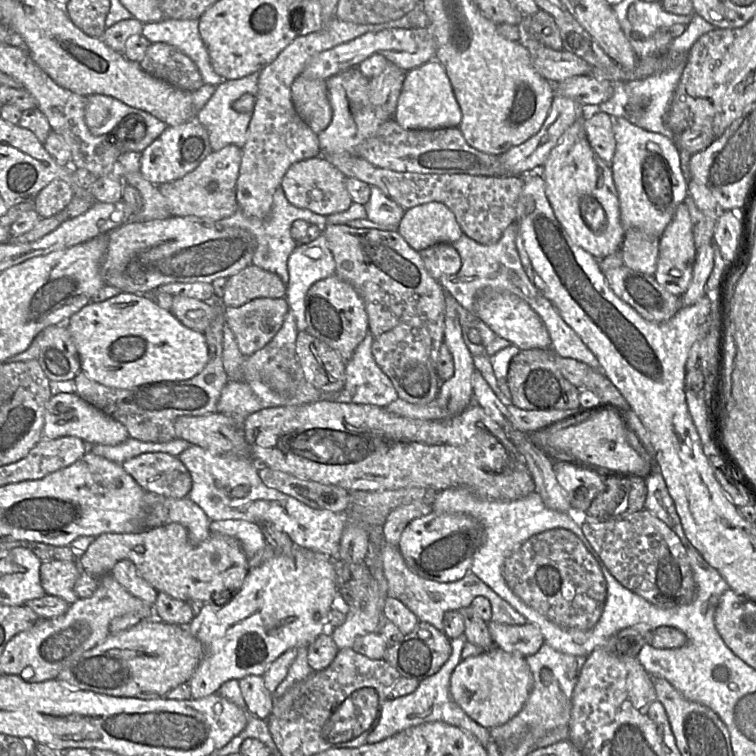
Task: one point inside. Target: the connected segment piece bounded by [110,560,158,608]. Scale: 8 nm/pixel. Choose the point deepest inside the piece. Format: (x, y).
(124, 572)

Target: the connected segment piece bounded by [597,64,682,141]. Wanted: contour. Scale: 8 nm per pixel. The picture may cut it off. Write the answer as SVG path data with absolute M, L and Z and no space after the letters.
M679 64L666 71L643 79L615 82L613 83L613 93L611 97L607 101L597 105L597 109L600 112L609 114L613 118L624 117L640 128L659 133L673 141L675 133L665 124L665 116L670 107L681 74L682 64Z

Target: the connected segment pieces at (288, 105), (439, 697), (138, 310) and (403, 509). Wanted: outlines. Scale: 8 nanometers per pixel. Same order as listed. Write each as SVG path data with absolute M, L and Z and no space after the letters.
M337 17L331 19L323 27L313 33L305 36L298 35L270 64L266 65L259 72L258 93L252 118L247 130L247 140L241 152L241 164L236 181L236 202L238 210L246 217L266 220L270 216L273 193L280 186L283 176L291 165L301 160L317 157L321 155L318 134L301 119L295 110L291 99L291 85L294 80L300 76L309 60L339 44L356 39L362 34L368 32L367 24L356 24L346 22Z
M464 634L458 638L451 639L451 655L437 673L421 680L414 692L396 699L387 699L385 701L377 725L367 736L367 744L380 742L413 726L428 722L442 721L468 731L487 748L487 745L492 740L490 729L481 726L470 718L450 695L450 678L454 669L460 661L462 661L461 653L466 642L467 640Z
M121 292L102 302L91 302L73 314L66 322L77 348L81 371L90 379L108 387L135 387L186 380L199 374L209 360L208 346L203 332L182 324L170 310L159 307L148 296Z
M413 501L402 505L390 512L382 525L384 543L397 547L401 534L406 526L414 519L433 512L431 504L421 501Z

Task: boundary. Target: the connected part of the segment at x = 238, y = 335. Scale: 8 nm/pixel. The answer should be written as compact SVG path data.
M255 298L241 306L224 307L226 323L244 356L265 347L283 325L289 303L284 298Z

